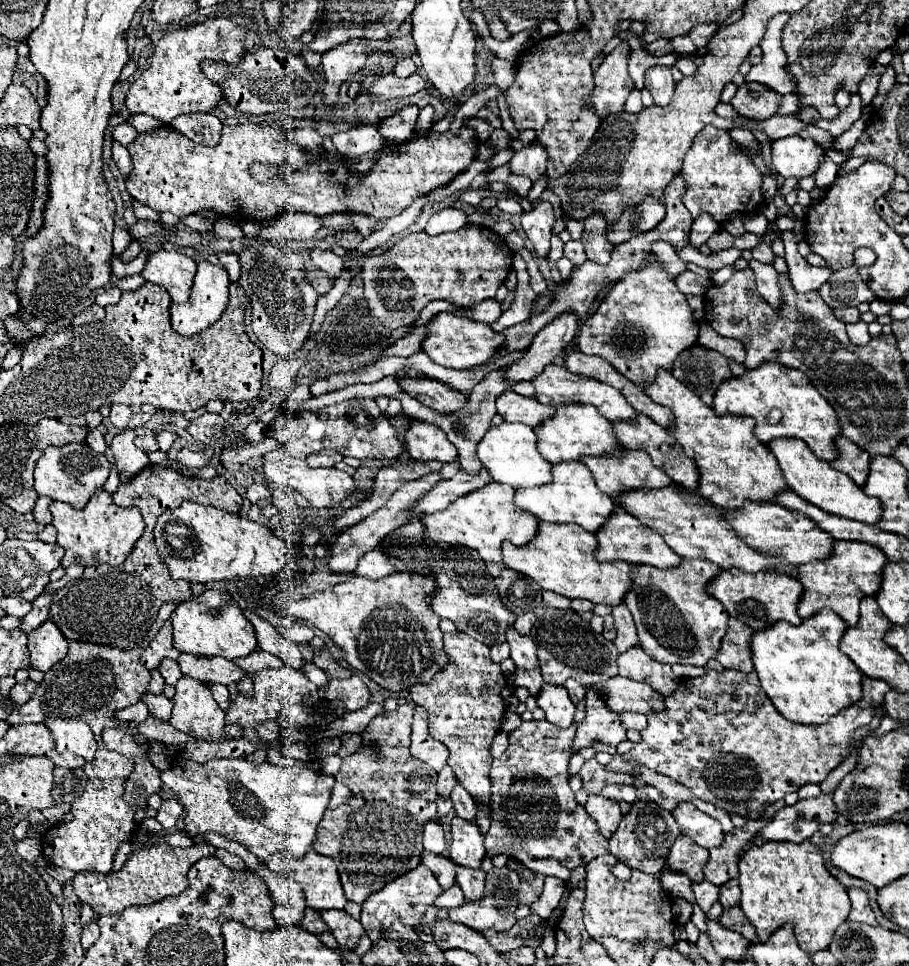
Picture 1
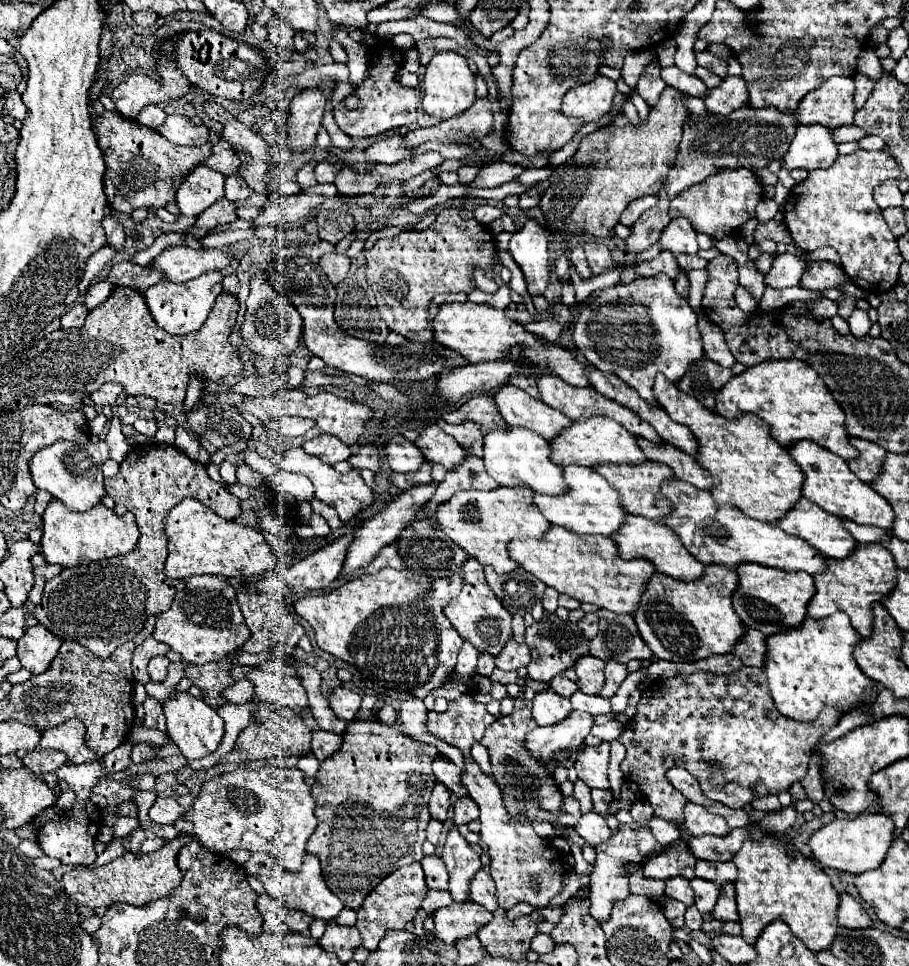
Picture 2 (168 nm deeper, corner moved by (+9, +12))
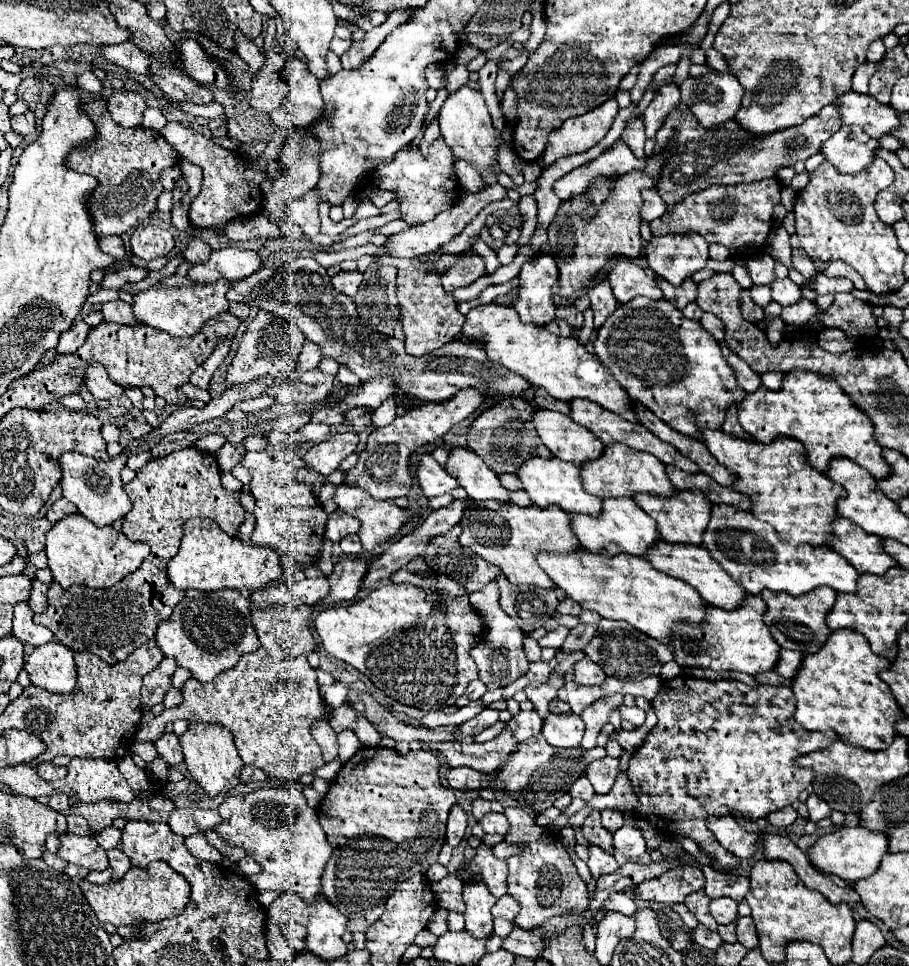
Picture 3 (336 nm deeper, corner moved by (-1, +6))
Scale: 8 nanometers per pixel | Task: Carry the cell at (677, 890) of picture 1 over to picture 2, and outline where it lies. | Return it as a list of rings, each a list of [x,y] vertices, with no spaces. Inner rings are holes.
[[[672,876],[666,880],[666,896],[684,902],[686,906],[694,904],[694,892],[690,888],[690,882],[682,876]]]

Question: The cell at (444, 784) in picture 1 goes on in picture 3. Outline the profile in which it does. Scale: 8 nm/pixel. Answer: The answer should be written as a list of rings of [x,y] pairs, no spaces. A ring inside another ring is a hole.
[[[456,804],[452,810],[450,810],[450,816],[448,816],[448,832],[446,832],[446,842],[454,848],[460,844],[460,840],[464,838],[464,832],[466,832],[466,814],[464,810]]]

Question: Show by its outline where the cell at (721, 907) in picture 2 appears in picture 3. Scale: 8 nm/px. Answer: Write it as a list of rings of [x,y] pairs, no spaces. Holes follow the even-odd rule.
[[[750,916],[740,918],[740,922],[736,926],[736,936],[738,936],[738,942],[746,946],[746,950],[752,950],[758,946],[758,934],[756,934],[756,928],[754,928],[754,922]]]

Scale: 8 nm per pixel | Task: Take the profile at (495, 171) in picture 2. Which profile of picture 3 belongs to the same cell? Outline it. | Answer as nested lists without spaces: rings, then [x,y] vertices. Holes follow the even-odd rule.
[[[492,184],[488,186],[484,192],[476,192],[476,194],[466,194],[464,198],[460,198],[458,204],[454,204],[454,208],[438,214],[434,220],[426,222],[426,224],[416,224],[416,226],[410,226],[402,232],[396,232],[392,236],[388,236],[386,244],[384,244],[384,252],[388,256],[396,256],[396,258],[414,258],[414,256],[420,256],[420,254],[428,254],[432,250],[436,250],[438,246],[450,242],[454,236],[458,236],[476,216],[478,212],[488,206],[490,202],[494,200],[502,200],[506,196],[506,188],[502,188],[500,184]]]

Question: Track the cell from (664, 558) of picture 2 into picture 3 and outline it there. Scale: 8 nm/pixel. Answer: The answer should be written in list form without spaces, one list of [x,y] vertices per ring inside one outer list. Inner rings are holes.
[[[660,540],[660,542],[658,542],[658,548],[654,548],[654,552],[650,552],[650,556],[646,556],[646,558],[648,558],[648,562],[650,562],[656,570],[660,570],[660,572],[664,572],[664,574],[668,574],[668,576],[672,576],[672,578],[678,578],[678,580],[682,580],[682,582],[694,586],[694,588],[700,592],[700,596],[702,596],[708,604],[712,604],[712,606],[716,606],[716,608],[736,610],[738,606],[742,606],[742,602],[744,602],[746,596],[748,596],[746,588],[740,586],[740,584],[736,584],[736,582],[732,580],[732,576],[730,576],[724,568],[720,568],[720,564],[710,556],[710,552],[708,552],[704,546],[668,544],[668,542]]]

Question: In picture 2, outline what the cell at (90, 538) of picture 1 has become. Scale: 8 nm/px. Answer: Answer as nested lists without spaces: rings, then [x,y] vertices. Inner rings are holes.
[[[52,500],[42,514],[44,534],[40,540],[42,554],[48,564],[60,566],[84,566],[88,562],[112,558],[130,552],[138,542],[138,528],[134,522],[134,514],[126,512],[118,516],[112,508],[104,504],[96,504],[88,512],[72,512],[64,508],[60,500]]]

